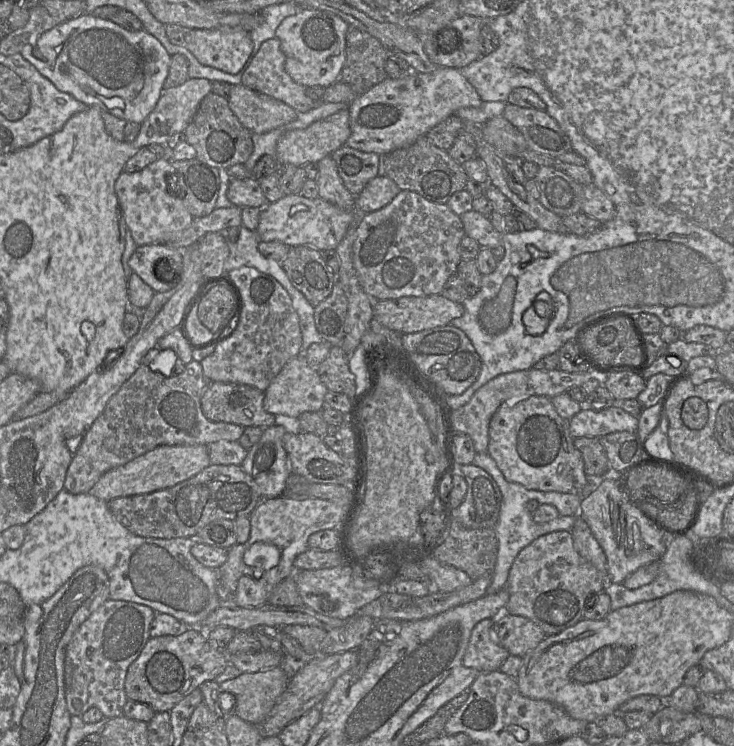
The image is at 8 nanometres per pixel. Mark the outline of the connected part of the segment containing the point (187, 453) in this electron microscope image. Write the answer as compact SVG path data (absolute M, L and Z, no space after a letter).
M160 445L104 473L89 493L104 501L152 493L173 487L198 474L210 464L207 445Z

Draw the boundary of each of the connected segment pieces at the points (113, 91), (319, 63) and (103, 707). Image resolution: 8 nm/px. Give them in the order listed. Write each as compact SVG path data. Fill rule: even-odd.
M86 13L44 32L34 43L25 45L20 54L59 91L71 94L88 107L97 107L127 122L139 124L144 122L160 99L172 57L146 30L128 31L111 20ZM35 51L39 51L43 59L37 58Z
M302 9L293 16L286 17L276 30L275 37L280 40L281 50L285 54L285 70L291 78L305 87L328 87L340 79L345 62L346 33L349 25L339 16L318 10Z
M108 599L81 624L65 650L65 699L71 715L82 718L91 707L97 707L108 719L123 715L123 707L128 700L124 689L127 670L150 639L150 625L155 615L156 612L149 606Z

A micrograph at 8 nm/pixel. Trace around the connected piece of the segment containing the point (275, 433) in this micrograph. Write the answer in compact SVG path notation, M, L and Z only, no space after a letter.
M282 425L265 428L260 440L247 450L242 468L258 487L262 499L277 498L285 491L291 468L283 438L287 433Z

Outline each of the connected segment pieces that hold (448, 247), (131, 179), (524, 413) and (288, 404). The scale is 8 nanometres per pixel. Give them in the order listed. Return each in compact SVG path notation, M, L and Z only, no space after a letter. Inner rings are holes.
M401 190L389 204L379 210L360 214L352 247L352 258L363 290L374 301L441 294L444 284L453 273L457 272L462 260L458 245L466 234L460 216L447 204L429 201L409 190Z
M158 159L141 171L123 171L115 183L115 192L125 223L137 246L167 245L192 223L194 217L188 212L183 201L168 192L167 177L170 174L178 172L169 161Z
M530 396L508 406L503 402L491 418L487 453L495 460L506 480L523 485L527 489L579 494L582 497L588 475L585 472L581 452L574 445L569 420L562 418L546 396Z
M305 352L289 360L264 391L265 411L277 415L283 414L298 418L304 412L317 412L324 406L324 397L328 389L322 383L317 371L311 368L305 359Z

